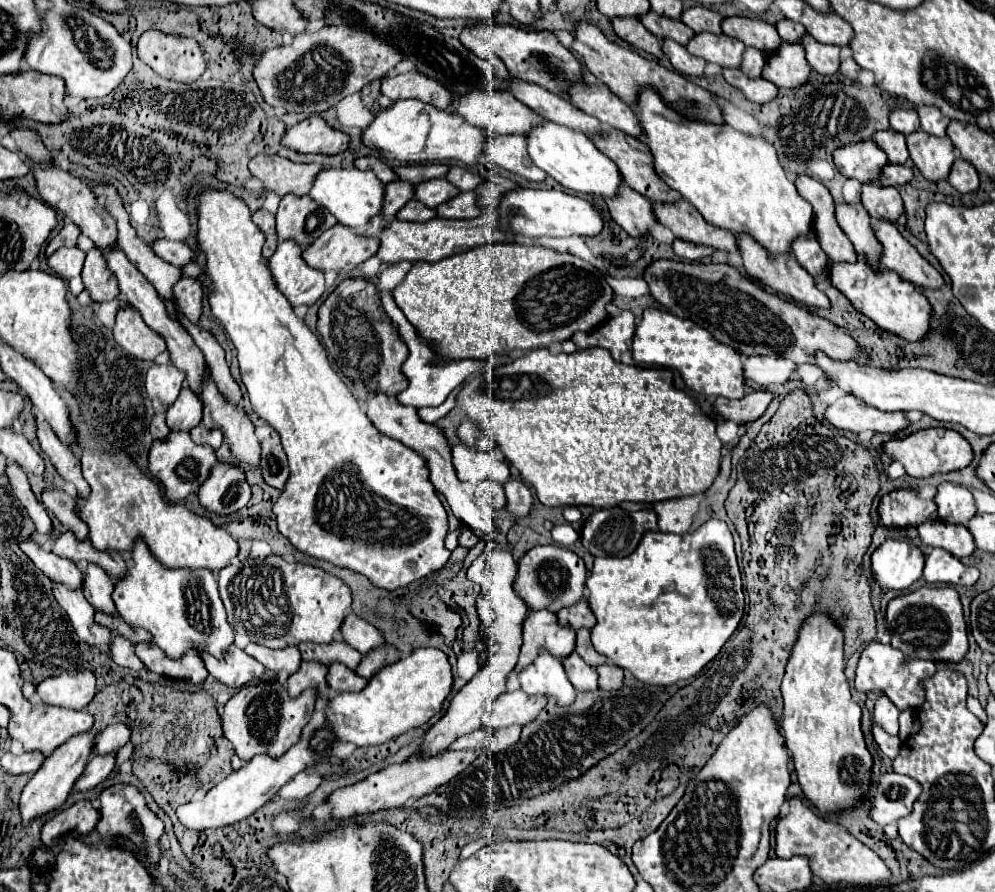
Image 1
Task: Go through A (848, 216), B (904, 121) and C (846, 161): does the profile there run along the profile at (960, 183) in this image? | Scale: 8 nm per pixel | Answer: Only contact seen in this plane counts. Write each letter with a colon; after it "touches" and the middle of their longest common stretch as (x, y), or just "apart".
A: apart
B: apart
C: apart

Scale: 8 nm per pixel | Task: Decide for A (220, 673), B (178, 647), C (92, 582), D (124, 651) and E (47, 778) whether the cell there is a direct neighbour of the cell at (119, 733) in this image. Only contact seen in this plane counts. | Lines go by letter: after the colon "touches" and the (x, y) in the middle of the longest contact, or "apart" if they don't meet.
A: apart
B: apart
C: apart
D: apart
E: touches (93, 743)

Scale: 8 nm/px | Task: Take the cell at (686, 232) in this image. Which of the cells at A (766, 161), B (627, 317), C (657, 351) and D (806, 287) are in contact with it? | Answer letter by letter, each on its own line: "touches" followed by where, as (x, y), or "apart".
A: touches (707, 220)
B: apart
C: apart
D: touches (737, 245)

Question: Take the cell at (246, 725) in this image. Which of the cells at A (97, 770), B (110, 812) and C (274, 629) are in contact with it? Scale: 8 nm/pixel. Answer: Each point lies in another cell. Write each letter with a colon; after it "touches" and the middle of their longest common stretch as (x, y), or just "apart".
A: apart
B: apart
C: apart

